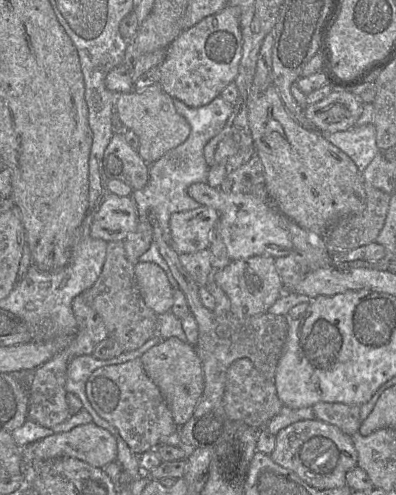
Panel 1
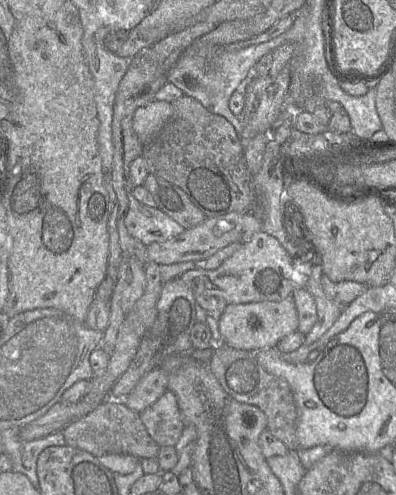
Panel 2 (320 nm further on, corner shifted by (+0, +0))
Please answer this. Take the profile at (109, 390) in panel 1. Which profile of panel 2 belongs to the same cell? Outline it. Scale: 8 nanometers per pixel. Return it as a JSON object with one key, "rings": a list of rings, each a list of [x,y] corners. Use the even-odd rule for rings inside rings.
{"rings":[[[169,390],[139,416],[150,437],[160,447],[174,447],[185,426],[177,398]]]}

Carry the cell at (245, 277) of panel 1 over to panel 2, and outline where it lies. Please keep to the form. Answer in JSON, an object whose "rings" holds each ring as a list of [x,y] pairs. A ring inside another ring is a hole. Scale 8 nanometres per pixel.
{"rings":[[[293,296],[278,302],[227,304],[218,322],[222,343],[250,352],[276,347],[283,337],[298,330],[298,314]]]}

